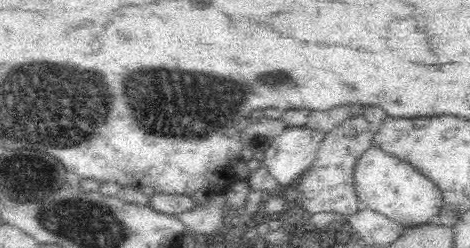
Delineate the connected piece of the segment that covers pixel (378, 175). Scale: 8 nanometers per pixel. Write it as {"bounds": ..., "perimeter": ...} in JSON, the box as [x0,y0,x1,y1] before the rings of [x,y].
{"bounds":[354,145,448,229],"perimeter":[[[372,145],[358,159],[354,185],[362,207],[385,215],[404,229],[433,223],[443,209],[448,208],[444,192],[426,174]]]}

